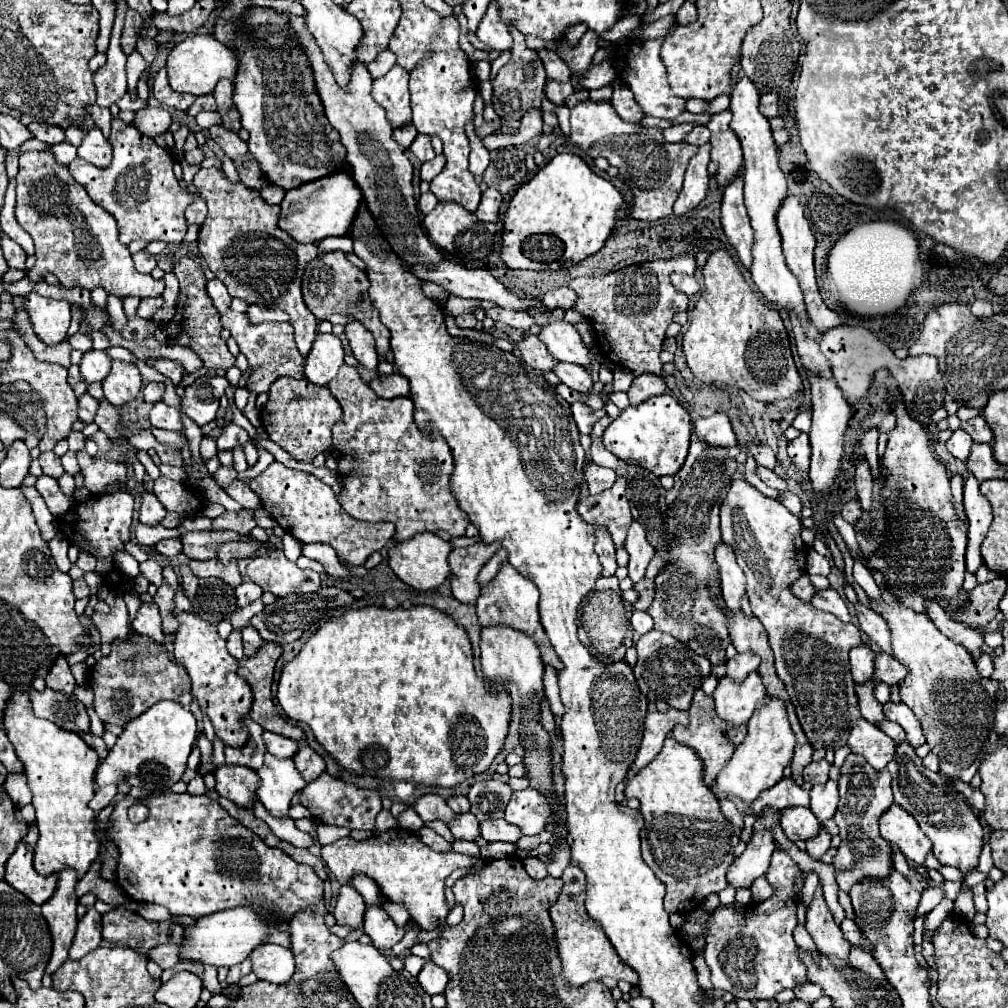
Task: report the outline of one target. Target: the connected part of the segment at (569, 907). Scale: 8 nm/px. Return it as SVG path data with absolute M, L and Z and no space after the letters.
M569 865L561 879L565 883L561 897L551 907L549 913L553 917L553 925L555 925L555 933L557 933L557 947L561 953L565 979L571 985L583 985L587 981L599 981L603 977L613 977L613 979L623 979L631 985L637 985L639 975L619 959L619 955L615 953L615 947L607 939L607 935L603 933L601 925L587 915L587 909L585 909L585 889L587 889L585 887L585 873L579 867Z

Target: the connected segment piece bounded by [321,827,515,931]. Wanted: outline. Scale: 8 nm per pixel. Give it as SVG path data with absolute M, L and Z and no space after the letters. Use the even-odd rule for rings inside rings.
M403 827L377 833L365 841L355 841L351 837L339 839L331 845L321 847L321 859L327 863L329 871L335 875L335 879L345 885L351 881L355 873L365 873L369 875L381 889L381 893L393 901L401 903L409 909L411 919L421 927L421 929L437 929L445 925L445 917L449 913L447 903L445 903L445 879L451 875L453 869L457 867L471 867L477 861L489 861L489 859L501 859L513 855L515 845L511 843L489 843L479 851L479 855L461 855L455 851L433 851L427 847L417 833L407 831Z

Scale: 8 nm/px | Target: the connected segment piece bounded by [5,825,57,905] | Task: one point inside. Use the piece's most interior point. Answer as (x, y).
(20, 874)

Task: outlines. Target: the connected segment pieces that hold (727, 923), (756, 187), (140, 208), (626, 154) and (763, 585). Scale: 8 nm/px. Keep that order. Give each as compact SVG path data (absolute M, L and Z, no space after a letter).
M775 851L771 857L771 867L767 871L767 880L777 891L783 891L763 903L745 907L743 911L727 905L719 905L707 927L707 947L703 951L705 963L711 969L713 989L723 989L735 999L773 999L779 991L795 987L807 981L807 969L801 959L795 955L793 929L797 925L795 913L795 871L797 863L785 853Z
M741 77L735 85L735 91L731 95L731 111L733 111L733 121L731 129L737 133L741 145L743 145L743 155L745 155L745 207L751 217L751 227L755 229L755 243L753 243L753 265L751 265L751 275L757 285L757 289L767 297L767 301L785 307L787 311L795 311L803 327L807 329L809 337L817 339L819 333L817 329L811 327L811 321L807 319L805 305L803 305L803 293L799 289L797 277L789 271L789 267L783 261L783 251L781 251L781 235L777 229L777 211L781 203L787 197L787 181L785 175L781 173L777 165L777 147L771 137L769 121L759 113L759 91L755 85L747 79Z
M115 117L111 123L111 145L113 161L105 169L99 169L81 157L75 157L69 163L69 173L73 179L85 187L97 205L115 217L123 245L129 245L133 239L179 245L187 233L185 209L193 203L193 197L181 189L177 177L173 175L175 159L171 151L137 133L133 125L123 123L119 117Z
M581 101L571 109L571 141L579 145L589 157L605 157L609 165L619 169L621 181L633 193L633 205L627 207L627 217L639 221L657 221L665 219L673 213L673 203L683 187L683 177L689 165L689 159L697 153L697 147L689 143L667 143L663 139L663 131L657 127L643 127L641 123L623 121L609 101Z
M739 479L733 481L725 501L721 503L721 535L727 545L733 547L737 563L747 577L747 595L753 615L763 623L769 645L775 653L777 677L785 683L787 693L795 705L799 723L815 749L837 749L847 743L851 721L859 719L855 683L849 671L849 649L861 643L861 631L853 623L843 623L831 613L817 611L811 603L797 599L791 593L791 583L795 583L805 573L807 545L801 541L801 521L797 515L785 509L775 499L765 497L753 485Z

